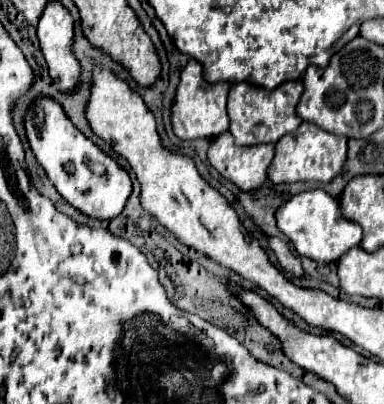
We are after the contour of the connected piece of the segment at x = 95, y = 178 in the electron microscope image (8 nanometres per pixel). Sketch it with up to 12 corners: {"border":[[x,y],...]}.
{"border":[[43,97],[25,123],[57,193],[89,219],[125,211],[133,185]]}

